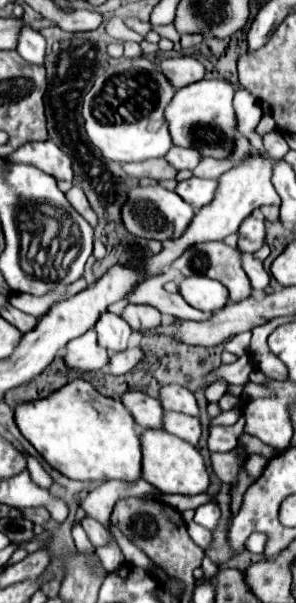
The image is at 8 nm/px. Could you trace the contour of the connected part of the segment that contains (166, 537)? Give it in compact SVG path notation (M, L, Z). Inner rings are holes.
M126 498L116 502L112 512L112 522L134 546L144 550L148 558L156 562L168 576L182 580L186 586L192 586L194 582L192 572L194 568L200 566L204 550L192 542L186 530L186 522L182 520L182 514L176 508L160 504L158 500L152 498Z

